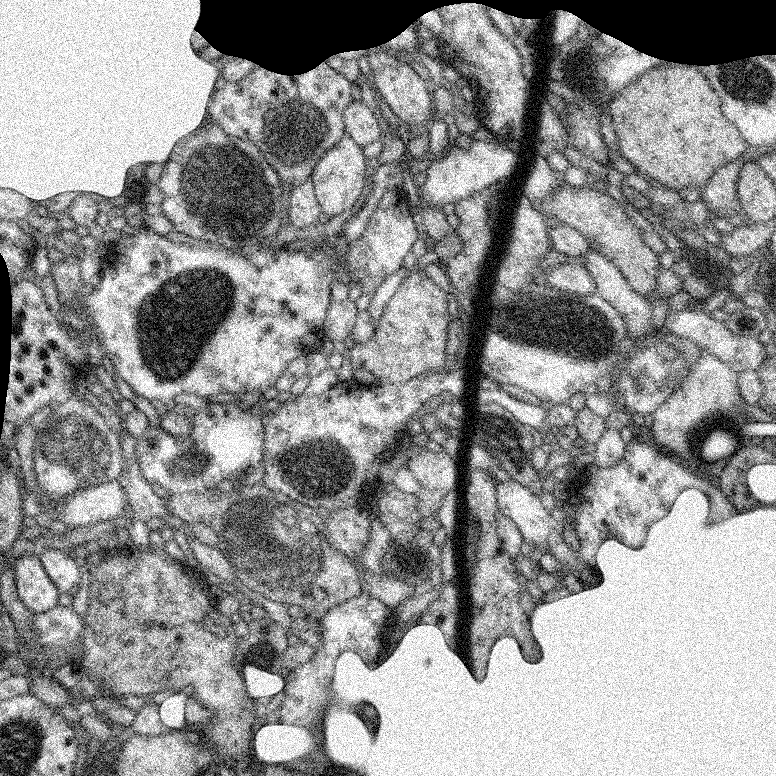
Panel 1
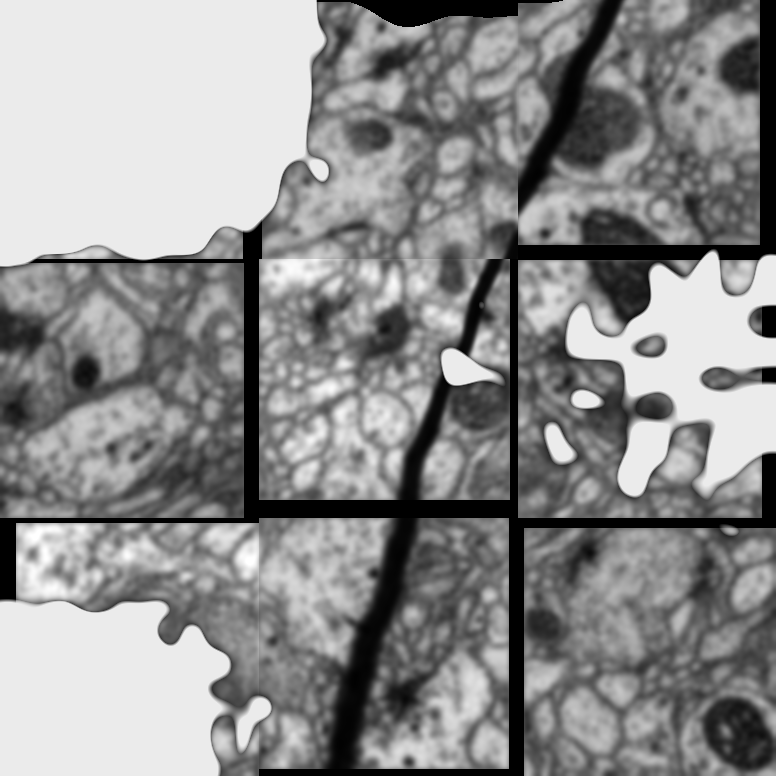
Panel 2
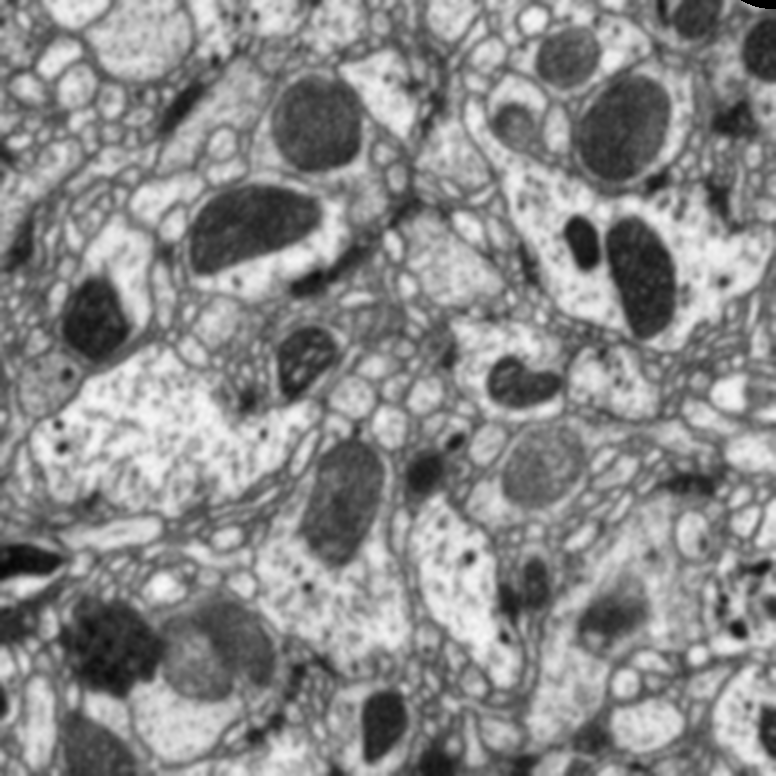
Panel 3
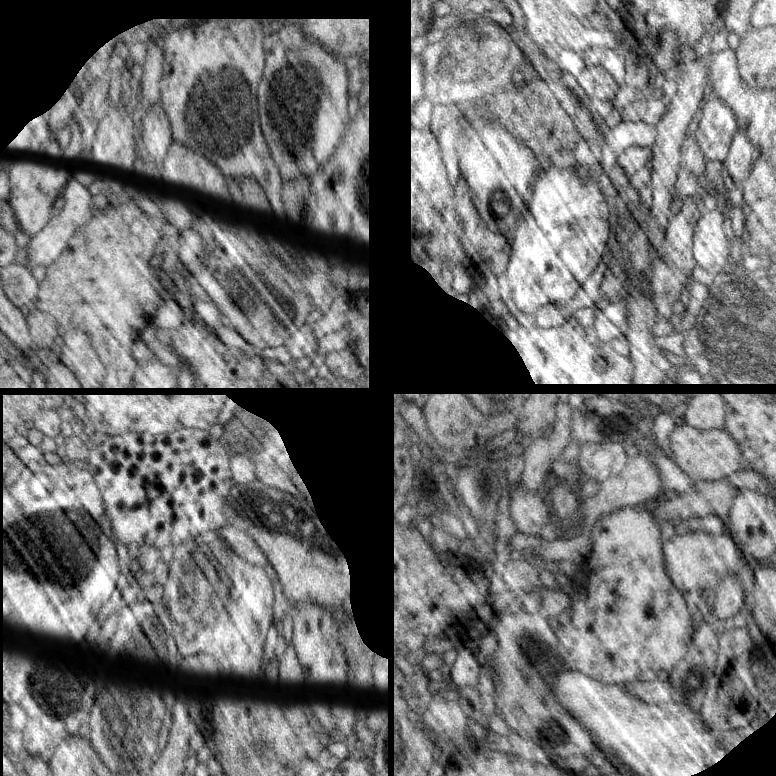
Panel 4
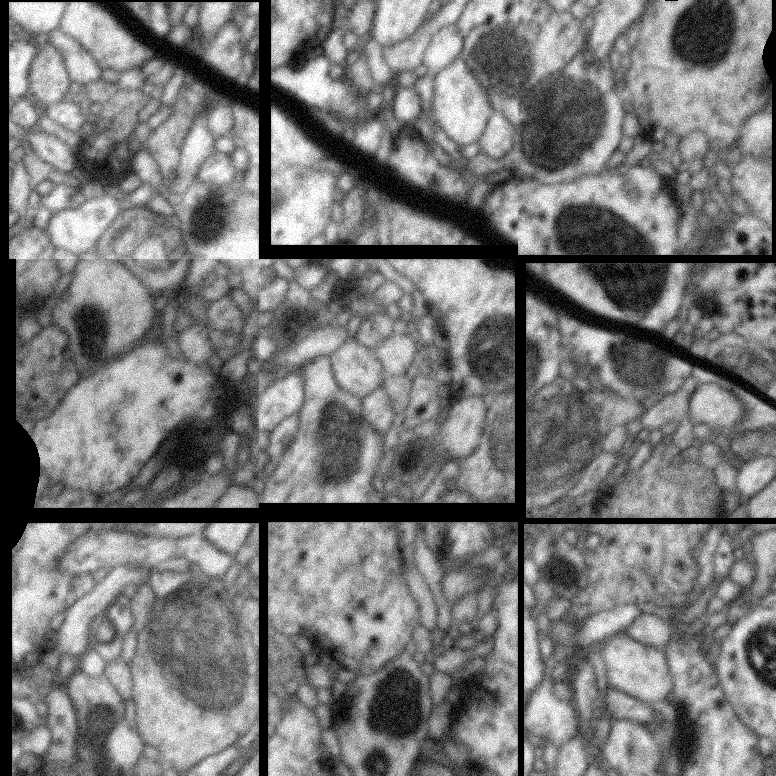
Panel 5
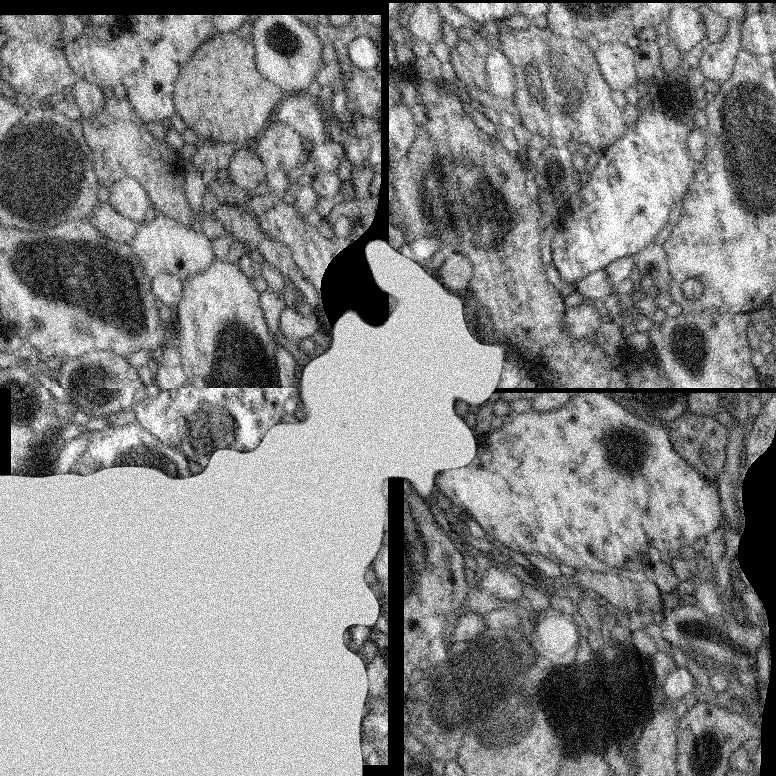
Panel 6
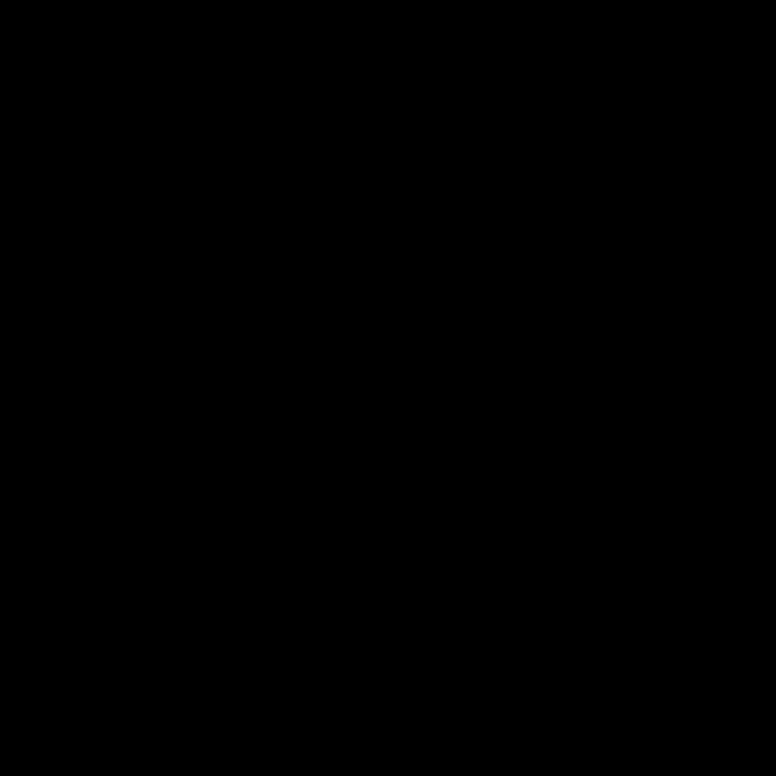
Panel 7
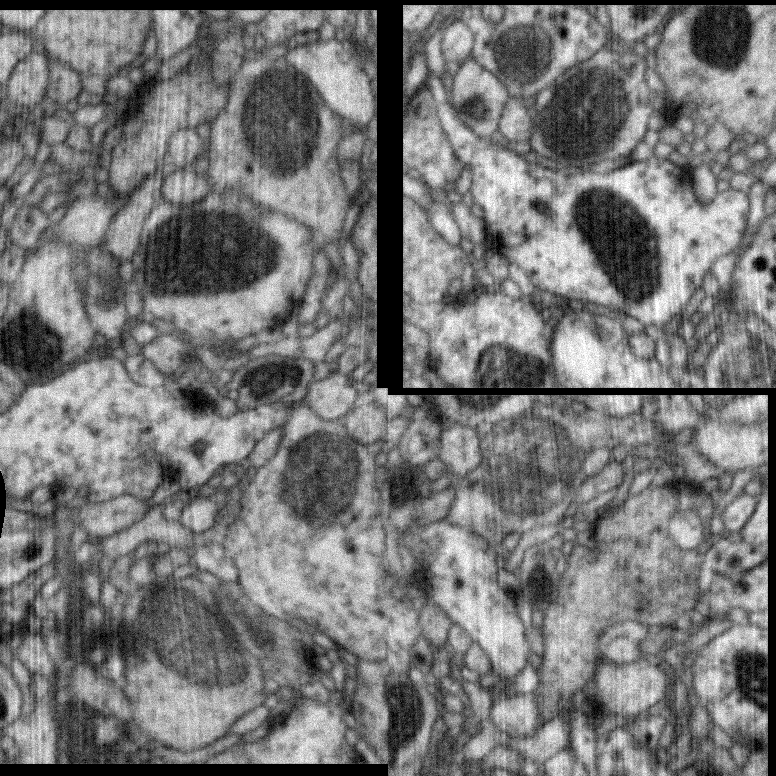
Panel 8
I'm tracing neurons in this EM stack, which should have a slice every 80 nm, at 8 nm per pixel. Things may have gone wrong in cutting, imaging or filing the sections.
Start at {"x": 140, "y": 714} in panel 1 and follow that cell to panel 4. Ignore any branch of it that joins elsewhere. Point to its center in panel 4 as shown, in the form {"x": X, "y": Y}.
{"x": 706, "y": 408}

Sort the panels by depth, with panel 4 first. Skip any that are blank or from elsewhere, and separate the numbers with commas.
4, 2, 5, 1, 8, 3, 6

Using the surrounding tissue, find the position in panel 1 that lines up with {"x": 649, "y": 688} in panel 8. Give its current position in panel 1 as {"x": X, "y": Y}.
{"x": 126, "y": 765}

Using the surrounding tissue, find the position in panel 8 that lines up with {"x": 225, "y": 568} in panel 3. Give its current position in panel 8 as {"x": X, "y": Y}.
{"x": 203, "y": 550}

